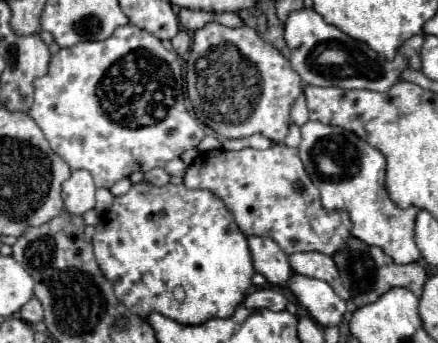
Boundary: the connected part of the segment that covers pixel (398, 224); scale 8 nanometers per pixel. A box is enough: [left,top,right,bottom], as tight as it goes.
[299,121,421,263]

